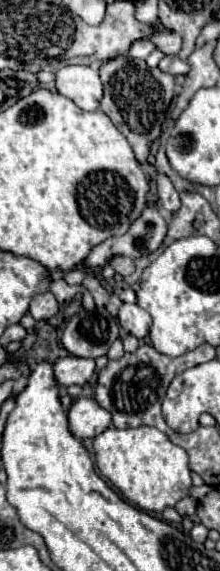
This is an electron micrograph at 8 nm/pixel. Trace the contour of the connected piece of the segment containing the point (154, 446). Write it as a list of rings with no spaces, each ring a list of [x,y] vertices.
[[[112,424],[104,433],[100,433],[94,439],[94,455],[98,471],[112,481],[112,485],[136,507],[144,511],[164,511],[166,507],[174,507],[182,497],[188,495],[192,481],[190,481],[190,469],[188,469],[188,455],[182,447],[174,445],[162,431],[156,427],[136,427],[136,429],[116,429]]]

